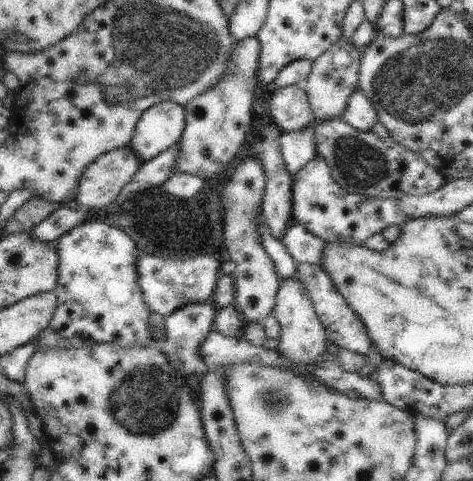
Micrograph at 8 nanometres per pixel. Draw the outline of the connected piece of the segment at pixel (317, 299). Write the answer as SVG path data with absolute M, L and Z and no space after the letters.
M296 263L295 267L298 272L297 279L304 284L304 288L306 288L306 292L314 305L314 310L324 325L328 343L350 350L350 352L358 352L362 356L368 354L368 348L372 342L366 327L360 317L348 306L344 297L334 288L330 276L316 264Z

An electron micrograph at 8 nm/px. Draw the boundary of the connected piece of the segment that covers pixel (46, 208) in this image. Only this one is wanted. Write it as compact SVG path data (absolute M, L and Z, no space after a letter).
M30 198L12 216L12 220L8 222L8 226L4 228L4 237L13 235L16 232L29 232L29 230L36 228L38 224L44 222L48 216L60 207L61 204L46 202L44 198Z

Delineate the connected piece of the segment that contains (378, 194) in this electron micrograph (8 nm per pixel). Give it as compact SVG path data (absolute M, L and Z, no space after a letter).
M342 119L314 123L314 136L317 154L326 161L332 178L346 192L368 198L402 200L404 196L434 194L447 183L436 168L393 138L382 139L372 130L360 132Z

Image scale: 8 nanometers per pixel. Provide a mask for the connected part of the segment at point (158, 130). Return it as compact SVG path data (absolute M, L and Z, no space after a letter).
M164 101L145 110L129 144L142 163L178 144L186 126L184 109L184 105Z

